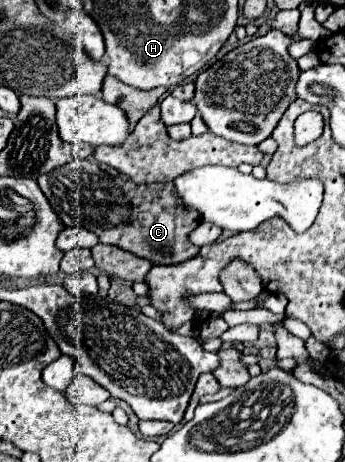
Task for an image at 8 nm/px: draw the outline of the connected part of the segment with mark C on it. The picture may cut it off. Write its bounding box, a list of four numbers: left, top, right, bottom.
[38,160,200,264]

